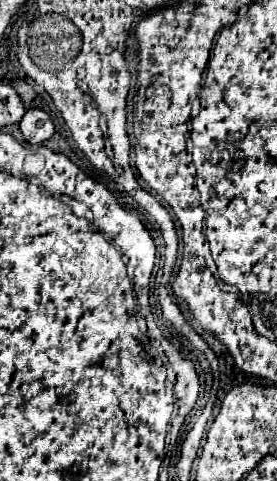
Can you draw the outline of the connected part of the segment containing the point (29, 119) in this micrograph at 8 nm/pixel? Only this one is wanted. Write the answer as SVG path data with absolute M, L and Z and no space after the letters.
M28 109L20 121L20 131L30 145L38 145L38 143L52 137L54 125L52 125L52 119L46 111Z

